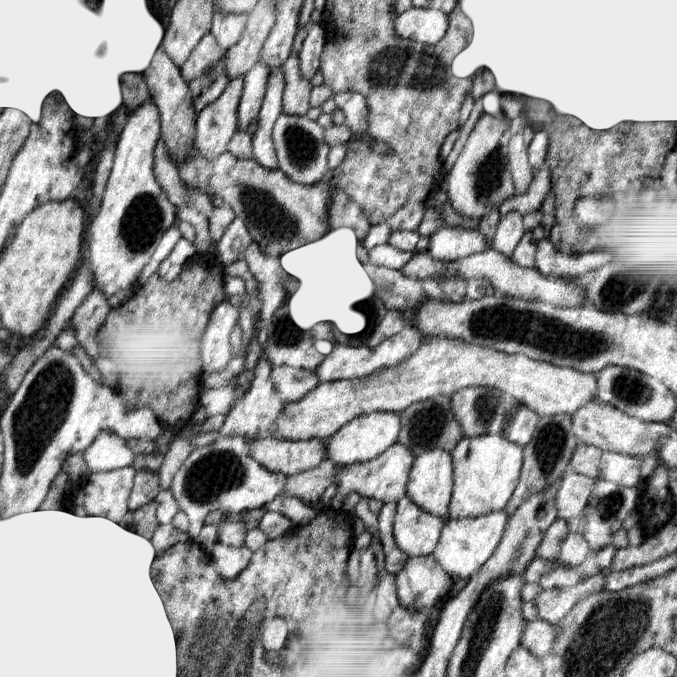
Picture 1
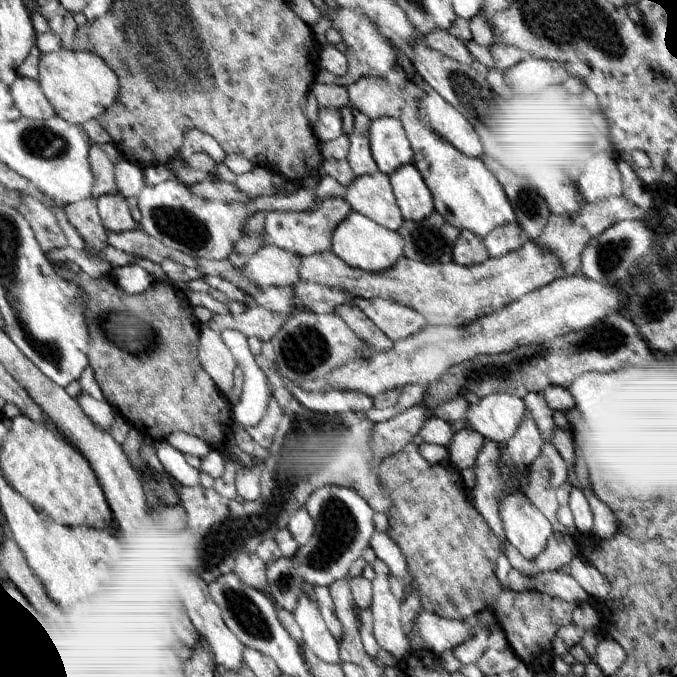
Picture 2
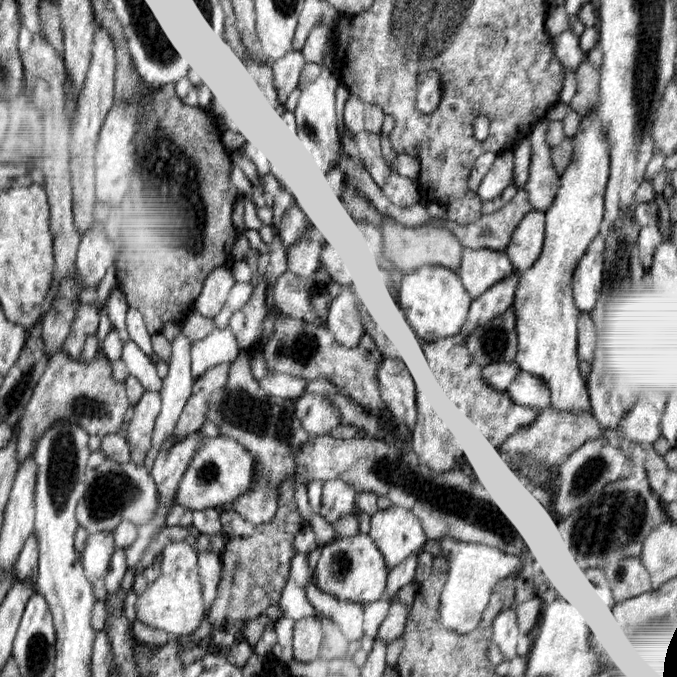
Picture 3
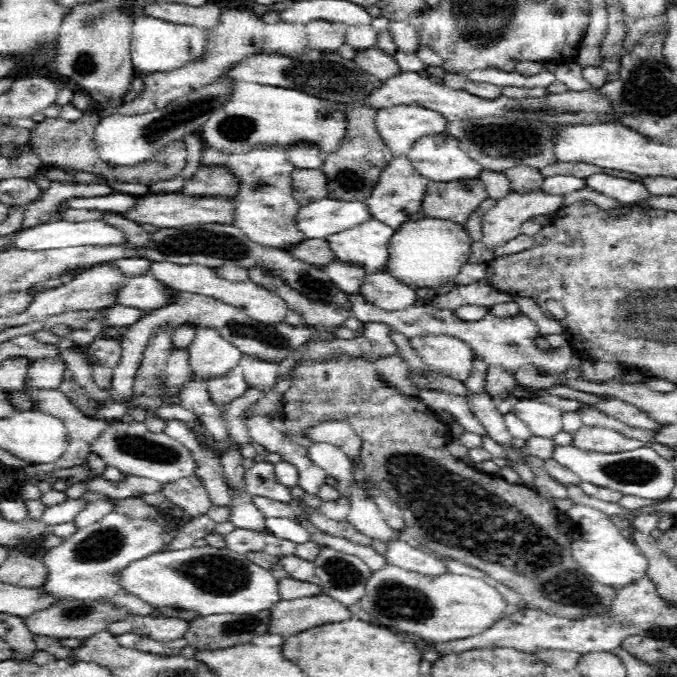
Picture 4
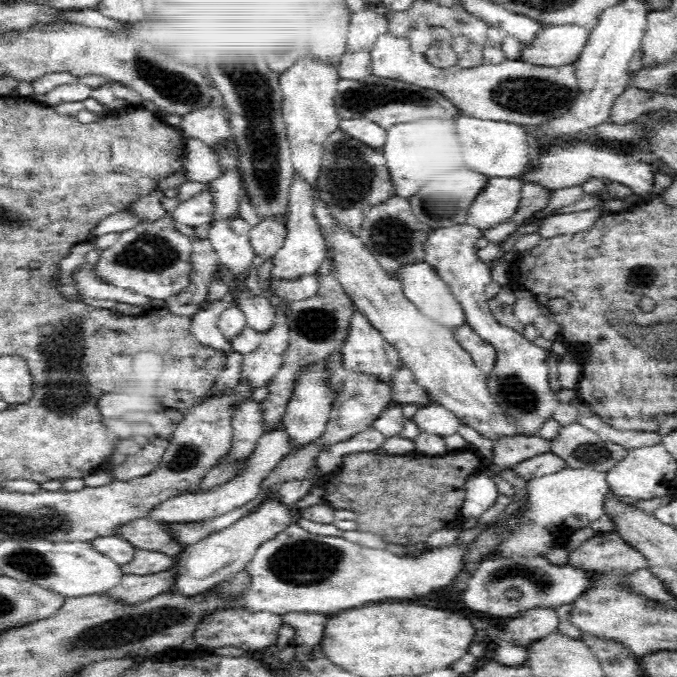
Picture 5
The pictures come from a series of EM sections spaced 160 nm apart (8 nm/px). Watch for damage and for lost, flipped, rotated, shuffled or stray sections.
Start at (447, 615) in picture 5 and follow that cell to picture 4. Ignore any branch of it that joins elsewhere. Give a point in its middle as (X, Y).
(354, 660)

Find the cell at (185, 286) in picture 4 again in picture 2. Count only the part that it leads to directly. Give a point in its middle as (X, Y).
(329, 403)

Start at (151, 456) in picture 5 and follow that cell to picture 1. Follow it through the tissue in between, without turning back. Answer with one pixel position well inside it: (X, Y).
(295, 95)

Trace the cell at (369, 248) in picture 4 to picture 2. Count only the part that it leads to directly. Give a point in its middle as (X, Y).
(361, 242)

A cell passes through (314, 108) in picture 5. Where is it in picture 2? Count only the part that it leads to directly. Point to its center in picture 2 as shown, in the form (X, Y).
(448, 293)

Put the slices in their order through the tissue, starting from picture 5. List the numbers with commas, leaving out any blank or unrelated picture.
5, 1, 2, 3, 4

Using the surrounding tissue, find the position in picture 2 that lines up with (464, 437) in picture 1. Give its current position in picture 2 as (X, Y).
(444, 220)

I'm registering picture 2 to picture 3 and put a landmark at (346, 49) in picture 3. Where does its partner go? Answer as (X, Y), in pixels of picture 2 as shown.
(139, 134)

